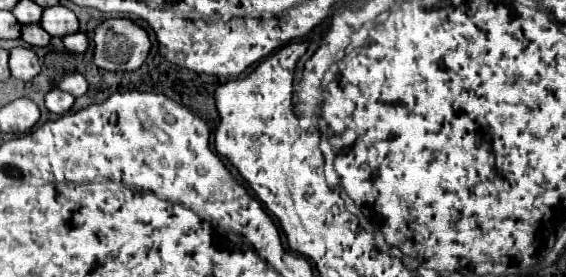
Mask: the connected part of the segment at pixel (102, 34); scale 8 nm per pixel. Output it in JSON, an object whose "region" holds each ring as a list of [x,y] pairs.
{"region":[[[128,18],[104,20],[94,30],[94,64],[102,70],[138,70],[148,56],[150,38]]]}

